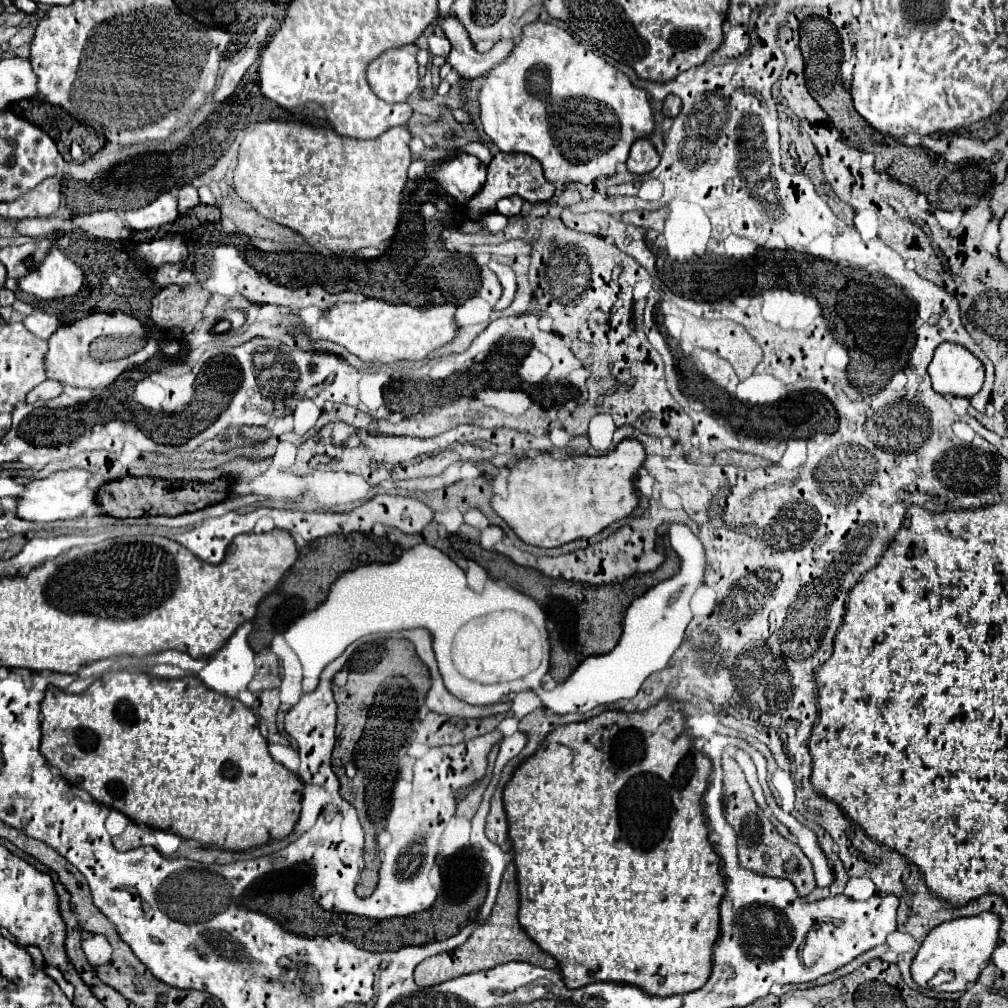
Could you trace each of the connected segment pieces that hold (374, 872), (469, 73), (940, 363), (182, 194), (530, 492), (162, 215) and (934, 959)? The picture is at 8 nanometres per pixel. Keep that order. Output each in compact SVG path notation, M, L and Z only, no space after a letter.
M364 868L362 870L362 880L356 886L356 894L362 896L362 898L370 896L374 892L376 884L378 884L378 868Z
M456 18L444 20L442 28L444 28L444 34L448 36L451 43L447 62L466 80L474 80L474 78L484 76L492 66L502 62L514 46L512 40L500 40L492 46L490 52L480 54L474 50L466 28Z
M944 342L934 350L928 372L932 376L932 388L940 394L972 398L984 382L982 362L968 348L952 342Z
M182 186L182 188L178 192L178 214L186 214L188 210L192 210L194 206L200 204L198 192L196 192L194 186Z
M624 438L604 456L526 456L510 468L508 488L502 494L494 494L492 508L532 546L554 548L578 538L592 538L638 506L636 478L644 462L646 450L636 438Z
M166 192L144 208L122 212L122 220L128 220L128 228L132 230L160 228L166 224L174 224L176 218L176 196L166 196Z
M982 912L980 916L956 918L950 922L942 922L924 938L922 948L918 950L918 954L912 962L912 978L922 988L928 988L928 980L938 970L954 970L956 972L954 982L938 986L936 992L962 992L962 990L966 990L972 982L978 980L982 968L990 962L990 956L992 956L994 948L998 946L1000 924L1002 924L1002 920L994 912Z

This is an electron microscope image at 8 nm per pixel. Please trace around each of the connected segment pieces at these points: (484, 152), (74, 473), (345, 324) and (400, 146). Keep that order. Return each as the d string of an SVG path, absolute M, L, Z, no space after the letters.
M470 142L470 144L466 144L462 150L468 152L468 154L478 156L480 160L484 160L484 164L488 164L488 162L492 160L492 154L490 154L490 150L488 150L488 146L486 146L484 142Z
M72 468L54 472L48 478L32 480L26 486L26 492L18 498L16 514L30 522L52 522L52 520L68 520L78 516L100 516L100 504L96 504L98 486L88 486L92 472L84 468Z
M366 298L360 304L336 304L330 314L312 326L312 340L334 340L348 352L360 356L364 362L396 362L396 360L422 360L430 352L442 348L456 338L458 326L454 322L456 306L440 304L428 308L414 308L410 304L390 304L376 298Z
M260 122L252 130L246 130L246 134L242 138L240 152L238 152L238 166L234 170L234 190L260 216L300 232L300 236L304 240L310 240L312 236L318 236L320 244L328 244L328 250L332 250L340 256L356 256L356 258L366 258L366 260L378 258L384 252L382 250L384 242L390 240L396 234L396 226L398 226L398 220L400 220L400 196L402 196L402 190L404 190L404 184L406 184L408 166L410 166L410 148L408 148L408 144L410 144L410 132L408 132L406 126L392 128L392 130L384 132L382 136L378 136L374 140L360 140L360 138L336 136L336 132L332 128L312 128L312 126L294 124L294 122Z

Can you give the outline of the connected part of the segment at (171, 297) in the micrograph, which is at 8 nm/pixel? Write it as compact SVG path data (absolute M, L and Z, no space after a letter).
M198 284L190 286L168 286L160 290L152 300L150 318L162 330L178 328L182 334L188 334L194 324L202 318L202 310L210 292Z

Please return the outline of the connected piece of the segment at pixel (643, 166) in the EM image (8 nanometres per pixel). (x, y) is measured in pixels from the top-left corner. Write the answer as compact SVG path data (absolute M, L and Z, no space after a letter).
M636 140L636 144L632 144L630 148L626 166L630 172L646 174L646 172L652 172L658 166L658 162L660 162L660 156L650 140Z

